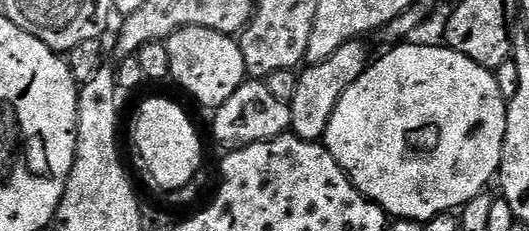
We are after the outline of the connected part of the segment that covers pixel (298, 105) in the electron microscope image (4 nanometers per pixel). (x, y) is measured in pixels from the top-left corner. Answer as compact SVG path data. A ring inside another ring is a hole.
M362 39L350 40L341 46L341 50L333 50L329 58L319 60L315 64L307 64L298 73L296 92L290 100L291 127L290 131L303 140L322 141L331 112L337 106L341 94L357 82L357 78L365 71L369 63L367 48Z

